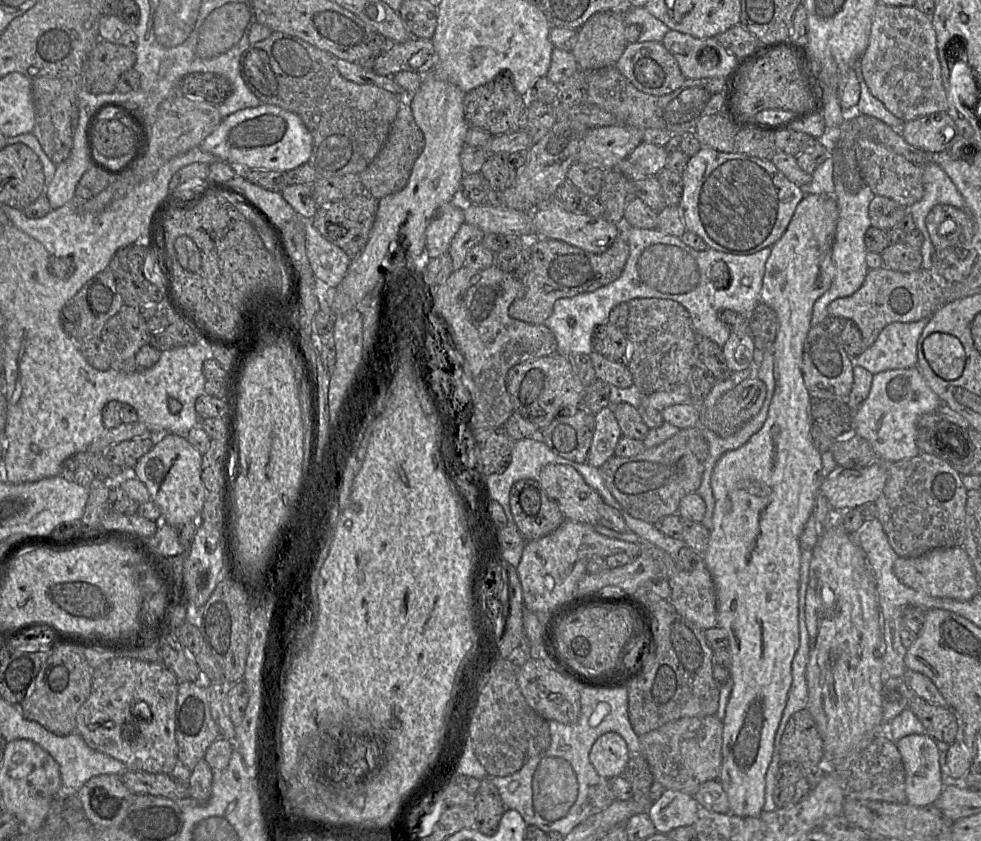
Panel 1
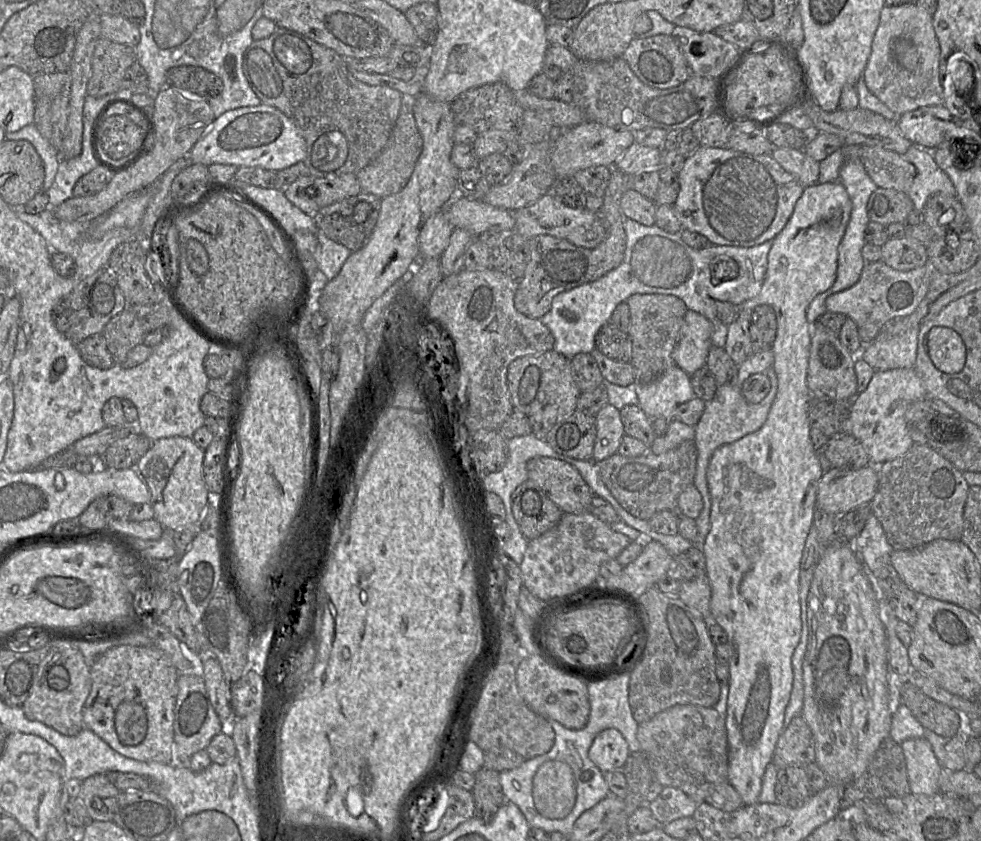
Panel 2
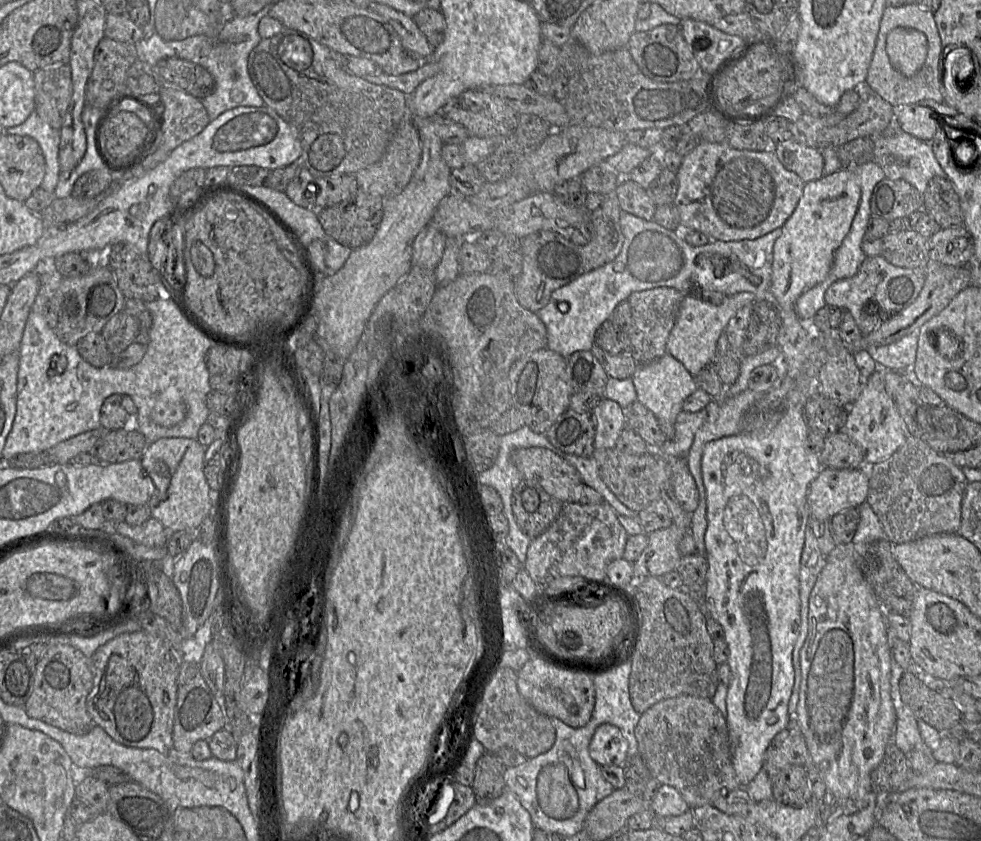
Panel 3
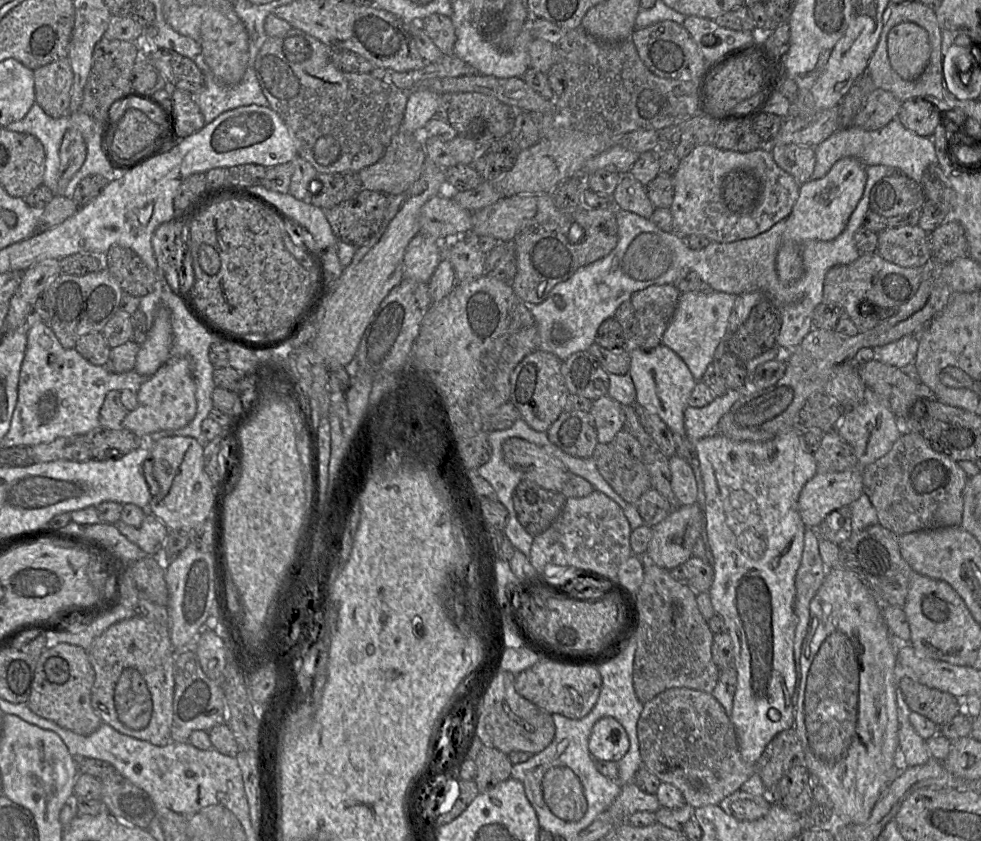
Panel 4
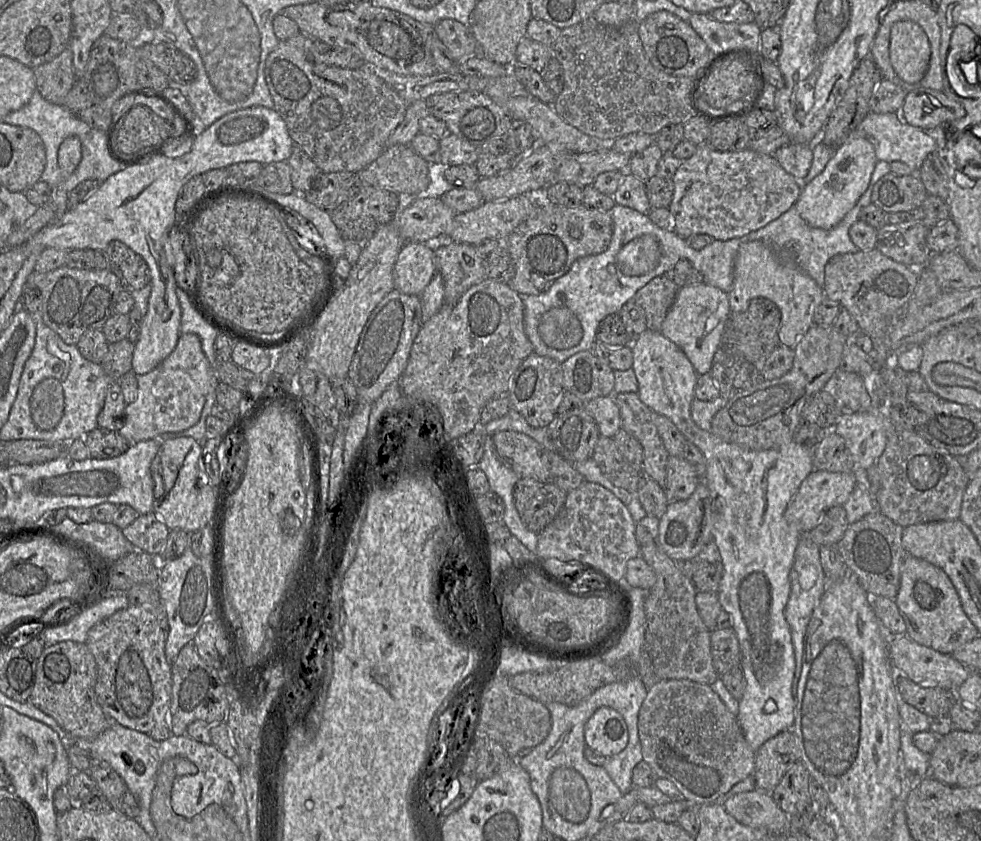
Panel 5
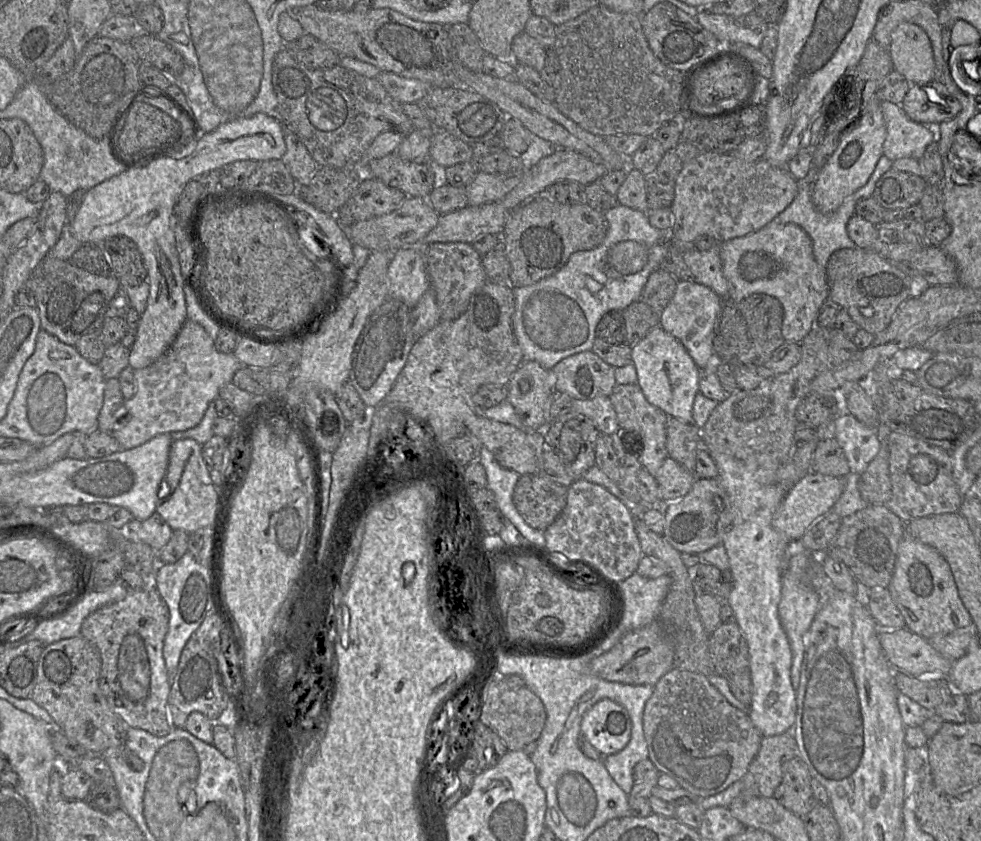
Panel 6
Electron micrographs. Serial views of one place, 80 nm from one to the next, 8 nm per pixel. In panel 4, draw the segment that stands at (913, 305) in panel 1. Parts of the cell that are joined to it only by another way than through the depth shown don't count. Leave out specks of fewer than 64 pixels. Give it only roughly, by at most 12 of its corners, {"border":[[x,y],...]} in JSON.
{"border":[[864,253],[832,267],[824,301],[859,332],[916,294],[921,268]]}

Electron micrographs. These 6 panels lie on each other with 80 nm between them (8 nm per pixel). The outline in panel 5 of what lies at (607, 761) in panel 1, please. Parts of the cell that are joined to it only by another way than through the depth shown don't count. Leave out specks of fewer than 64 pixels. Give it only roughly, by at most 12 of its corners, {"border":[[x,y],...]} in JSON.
{"border":[[602,706],[584,726],[586,747],[604,757],[628,743],[623,716]]}

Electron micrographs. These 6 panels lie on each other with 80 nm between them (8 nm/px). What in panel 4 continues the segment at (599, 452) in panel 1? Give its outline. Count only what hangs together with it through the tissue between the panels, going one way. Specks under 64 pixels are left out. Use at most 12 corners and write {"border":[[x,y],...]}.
{"border":[[606,395],[593,400],[598,443],[623,429],[622,405]]}

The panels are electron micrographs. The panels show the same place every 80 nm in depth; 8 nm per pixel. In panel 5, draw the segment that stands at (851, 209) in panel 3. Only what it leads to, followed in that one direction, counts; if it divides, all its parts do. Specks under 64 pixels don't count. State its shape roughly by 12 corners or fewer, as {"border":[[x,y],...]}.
{"border":[[848,137],[803,185],[795,207],[837,226],[868,188],[874,145]]}

